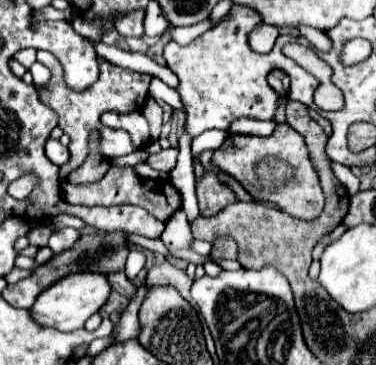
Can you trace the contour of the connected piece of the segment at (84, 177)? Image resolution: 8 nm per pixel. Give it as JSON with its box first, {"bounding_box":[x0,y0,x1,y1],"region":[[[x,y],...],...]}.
{"bounding_box":[66,132,110,184],"region":[[[92,132],[88,160],[84,160],[84,164],[80,168],[70,172],[70,176],[66,180],[70,184],[98,182],[108,172],[108,168],[110,168],[110,160],[106,156],[102,156],[102,152],[100,152],[100,132]]]}

